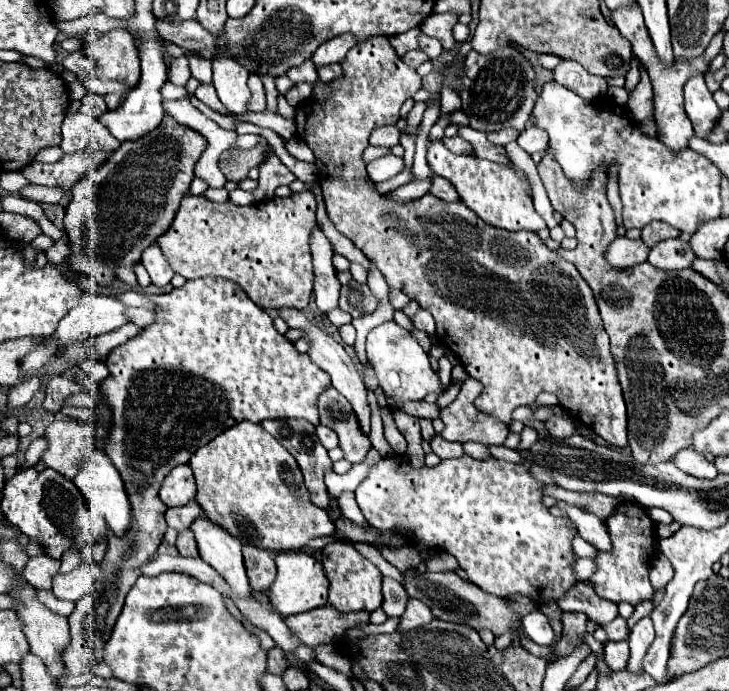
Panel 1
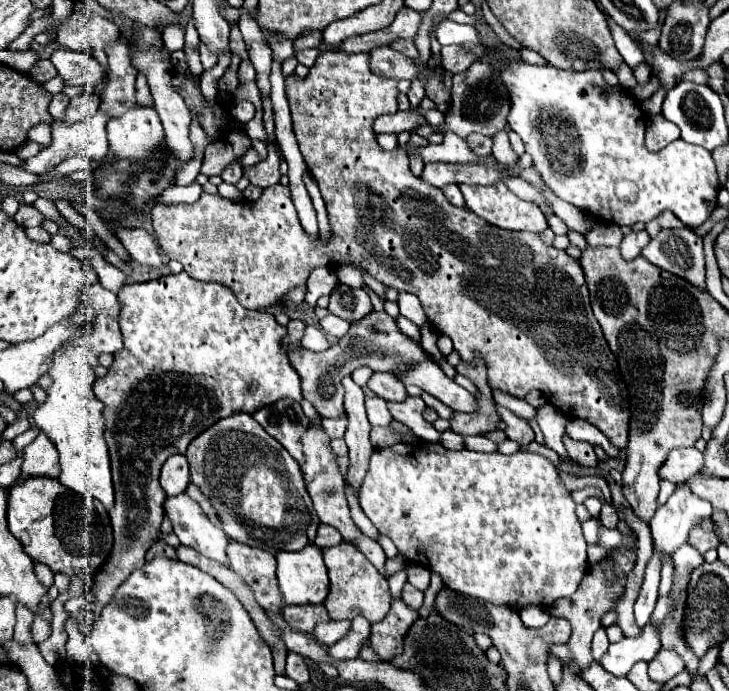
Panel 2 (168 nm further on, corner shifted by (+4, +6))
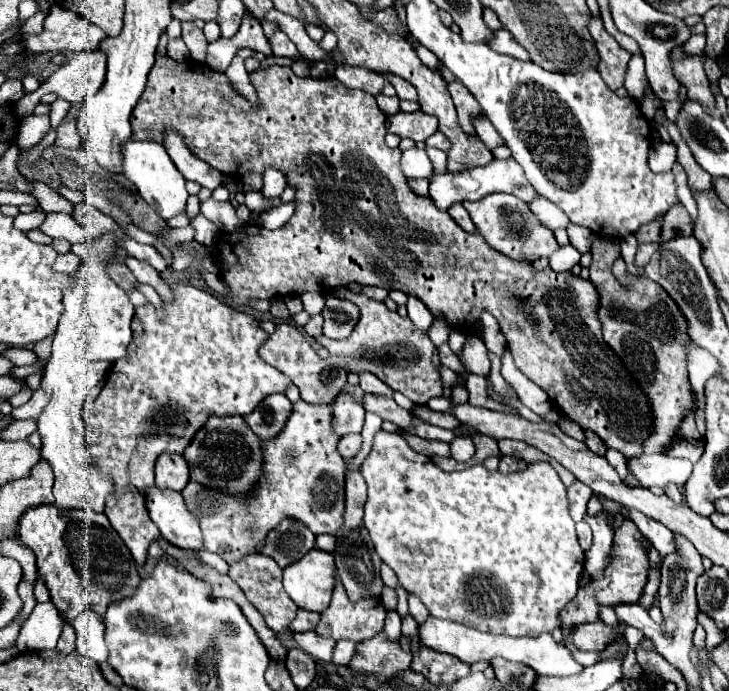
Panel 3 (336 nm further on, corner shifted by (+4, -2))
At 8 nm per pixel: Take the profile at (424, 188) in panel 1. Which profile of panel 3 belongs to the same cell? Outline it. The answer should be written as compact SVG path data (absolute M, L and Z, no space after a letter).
M507 158L507 160L493 160L489 162L487 166L481 166L481 168L469 168L469 170L463 170L463 172L445 172L445 174L439 174L439 176L433 176L431 178L431 184L429 184L429 194L431 194L431 200L435 202L435 206L439 210L447 210L451 204L455 202L465 202L465 200L481 200L483 196L487 194L493 194L493 192L507 192L507 194L515 194L517 198L525 200L525 202L531 202L533 198L537 198L539 194L533 190L533 186L529 184L529 180L525 178L521 166L517 166L517 162L513 162L513 158Z

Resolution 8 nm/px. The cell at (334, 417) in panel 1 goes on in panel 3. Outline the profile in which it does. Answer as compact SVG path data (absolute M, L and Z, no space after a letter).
M353 294L349 300L359 308L359 322L349 338L337 342L327 340L327 360L317 358L303 334L295 328L295 324L289 322L277 324L275 332L269 334L269 338L261 344L259 356L289 376L291 382L299 388L301 398L311 404L333 404L337 394L347 384L347 372L373 372L391 390L405 394L413 404L427 404L427 400L441 396L441 362L437 346L433 346L429 336L417 330L407 316L399 316L383 302L371 300L363 294Z

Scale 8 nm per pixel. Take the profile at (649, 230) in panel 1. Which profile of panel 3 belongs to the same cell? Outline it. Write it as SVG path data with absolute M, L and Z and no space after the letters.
M681 202L673 204L663 218L661 238L667 242L677 236L689 236L689 234L693 234L693 220L691 220L689 212L685 210L685 206Z

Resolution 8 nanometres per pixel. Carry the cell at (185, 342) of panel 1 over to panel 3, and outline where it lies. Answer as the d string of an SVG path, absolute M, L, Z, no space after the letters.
M181 284L175 288L175 300L173 304L165 304L165 308L167 316L161 322L155 316L153 304L135 310L143 320L145 334L131 340L127 356L113 362L101 394L91 402L91 406L83 408L89 458L103 474L109 474L113 482L113 492L107 496L105 516L131 550L137 568L143 568L147 548L159 536L159 530L151 522L145 508L145 488L153 486L153 466L157 456L161 452L183 454L195 432L207 422L209 416L245 416L255 410L261 398L275 392L285 392L291 384L283 372L277 372L257 354L261 342L267 338L267 332L259 328L259 322L253 316L233 310L213 294L207 294L191 284Z

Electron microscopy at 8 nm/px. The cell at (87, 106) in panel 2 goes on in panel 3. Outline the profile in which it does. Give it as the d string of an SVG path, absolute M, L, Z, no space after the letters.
M69 120L67 124L61 124L57 128L55 146L59 146L59 148L79 148L79 144L81 144L81 138L79 138L75 120Z

